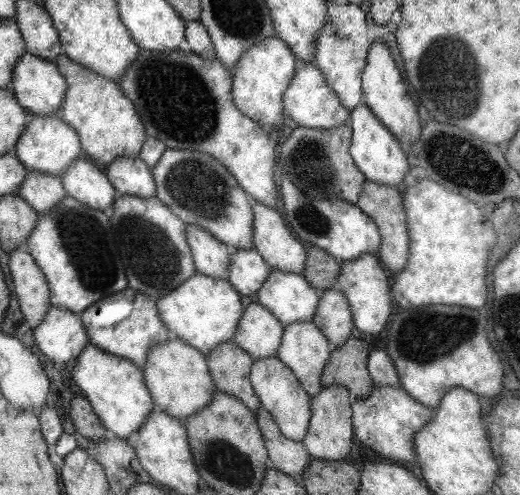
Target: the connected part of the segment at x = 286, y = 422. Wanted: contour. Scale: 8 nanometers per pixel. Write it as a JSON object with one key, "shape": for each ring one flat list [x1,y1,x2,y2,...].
{"shape":[[268,357,253,360,248,380,251,383,251,389,255,391,255,395,259,398,261,407,266,409,278,423,279,433,284,438,302,442,308,431,308,420,312,417,311,396,299,385,295,374,279,358]]}

